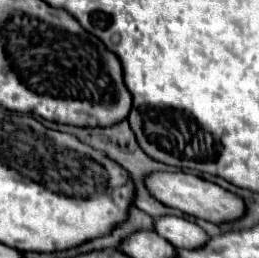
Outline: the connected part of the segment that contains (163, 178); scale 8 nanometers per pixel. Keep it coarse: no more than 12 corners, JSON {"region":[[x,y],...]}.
{"region":[[155,171],[145,187],[163,205],[211,223],[243,201],[191,173]]}

